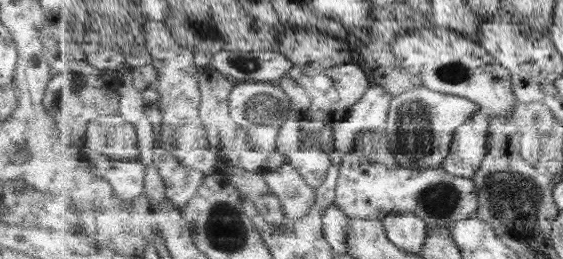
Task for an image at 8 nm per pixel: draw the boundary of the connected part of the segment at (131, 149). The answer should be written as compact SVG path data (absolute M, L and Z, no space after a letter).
M118 113L90 122L84 138L93 148L116 160L134 162L143 159L136 127Z

